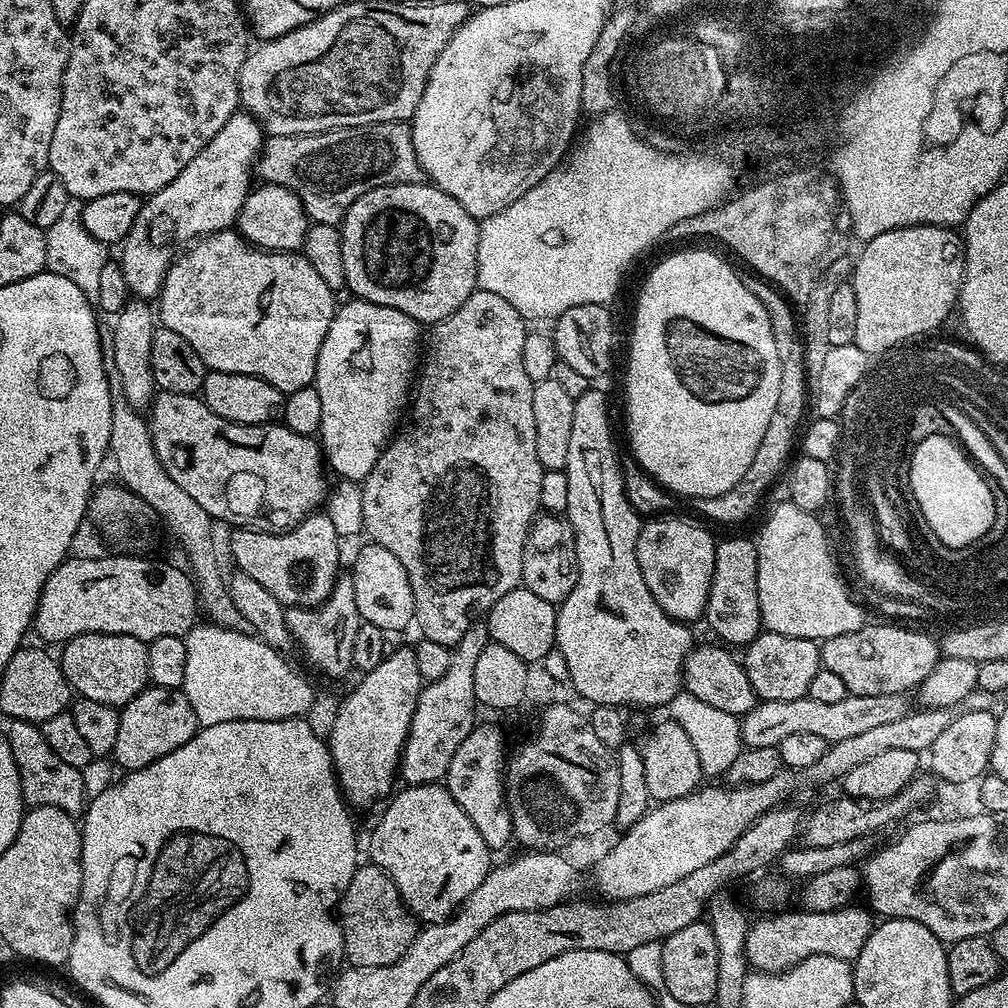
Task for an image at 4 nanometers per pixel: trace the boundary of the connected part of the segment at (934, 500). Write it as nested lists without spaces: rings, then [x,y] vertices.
[[[929,442],[927,446],[920,446],[920,452],[914,452],[914,458],[918,462],[914,466],[914,503],[920,507],[928,531],[944,546],[975,545],[975,540],[982,539],[996,520],[996,500],[988,496],[994,488],[984,472],[977,468],[969,456],[956,452],[956,448],[952,448],[952,444],[947,442]]]

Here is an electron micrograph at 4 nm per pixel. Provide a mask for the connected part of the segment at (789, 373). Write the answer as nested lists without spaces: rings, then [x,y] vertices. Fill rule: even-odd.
[[[755,274],[749,275],[746,283],[750,294],[754,294],[754,298],[758,298],[758,302],[766,306],[770,331],[774,334],[774,347],[778,350],[778,362],[782,366],[782,390],[778,394],[778,406],[774,406],[774,414],[770,417],[770,426],[766,426],[766,435],[758,445],[758,454],[754,454],[754,462],[750,462],[750,470],[746,470],[746,474],[742,474],[740,481],[726,494],[702,496],[695,501],[697,510],[705,516],[703,519],[713,520],[716,524],[740,524],[747,516],[755,514],[760,499],[768,492],[768,487],[779,478],[780,471],[782,476],[789,467],[793,459],[792,447],[795,444],[797,447],[798,433],[805,423],[804,407],[807,404],[809,407],[810,404],[810,381],[804,367],[802,328],[791,303],[775,284],[770,284]]]

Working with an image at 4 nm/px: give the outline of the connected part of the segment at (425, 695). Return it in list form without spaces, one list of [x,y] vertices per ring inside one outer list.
[[[477,622],[462,634],[462,638],[452,649],[450,667],[442,678],[429,680],[420,689],[420,697],[410,722],[408,737],[404,743],[404,753],[400,756],[399,779],[405,785],[435,784],[443,781],[448,774],[450,758],[454,750],[466,742],[477,723],[476,695],[474,694],[474,665],[482,650],[490,643],[487,623]]]

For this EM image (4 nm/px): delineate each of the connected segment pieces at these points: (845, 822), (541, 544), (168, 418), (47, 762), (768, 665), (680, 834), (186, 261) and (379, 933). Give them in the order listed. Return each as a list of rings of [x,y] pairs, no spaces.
[[[918,774],[901,792],[888,800],[855,800],[853,796],[840,794],[837,800],[828,800],[825,804],[818,805],[809,816],[807,813],[802,824],[803,847],[834,846],[837,842],[850,842],[854,838],[872,836],[879,828],[888,828],[895,820],[910,815],[927,800],[929,803],[935,797],[937,787],[937,781],[931,775]]]
[[[541,515],[529,528],[522,558],[522,574],[523,587],[557,606],[570,594],[570,590],[574,590],[574,582],[578,582],[576,539],[571,524],[563,515]]]
[[[157,391],[151,405],[150,413],[147,417],[148,429],[152,435],[152,445],[157,451],[158,460],[162,462],[162,466],[166,468],[166,473],[178,482],[190,494],[198,505],[206,510],[206,514],[211,516],[213,521],[221,520],[224,524],[236,524],[237,529],[250,528],[258,532],[288,532],[292,528],[296,528],[306,517],[313,515],[317,511],[316,508],[325,503],[326,497],[330,492],[330,481],[324,477],[326,473],[326,461],[321,445],[317,443],[311,436],[303,436],[302,434],[294,434],[294,430],[290,430],[283,422],[274,424],[243,424],[242,422],[230,422],[226,418],[222,418],[222,414],[214,414],[214,410],[210,410],[210,406],[206,406],[203,398],[196,394],[170,394],[169,392]]]
[[[13,720],[7,726],[10,754],[14,754],[14,766],[18,766],[18,778],[22,782],[25,805],[33,808],[58,806],[58,810],[66,810],[66,814],[79,817],[86,808],[80,769],[62,762],[62,758],[58,758],[58,754],[54,754],[54,750],[46,746],[44,733],[37,725],[25,720]]]
[[[767,630],[761,631],[743,649],[742,663],[750,686],[754,686],[761,701],[790,702],[808,695],[810,681],[820,669],[820,644],[806,638],[790,638]]]
[[[926,708],[920,712],[909,711],[907,716],[895,722],[879,725],[871,730],[851,738],[842,738],[842,742],[828,745],[826,754],[822,754],[819,762],[814,762],[806,770],[797,773],[792,770],[781,770],[769,781],[758,785],[747,784],[744,787],[707,788],[701,786],[688,796],[665,800],[649,807],[648,812],[633,828],[627,829],[624,836],[600,861],[592,872],[592,880],[601,892],[605,901],[629,900],[642,894],[654,894],[654,890],[662,890],[662,886],[670,886],[678,882],[678,878],[686,878],[686,874],[694,874],[694,870],[706,866],[706,862],[714,862],[759,817],[771,808],[781,807],[796,792],[796,779],[804,784],[828,784],[831,780],[843,781],[854,766],[862,766],[869,758],[883,754],[885,750],[914,750],[927,753],[934,746],[934,741],[950,726],[950,722],[958,715],[956,708]]]
[[[225,230],[201,236],[172,261],[160,287],[158,320],[194,346],[205,369],[257,376],[287,394],[307,388],[315,381],[318,350],[322,350],[322,338],[326,338],[338,307],[336,296],[322,282],[314,266],[310,266],[303,251],[269,252],[249,244],[239,232]]]
[[[371,862],[361,863],[354,870],[350,886],[340,896],[338,919],[344,931],[343,959],[353,968],[377,968],[398,962],[410,950],[418,931],[418,921],[404,905],[394,882]]]

